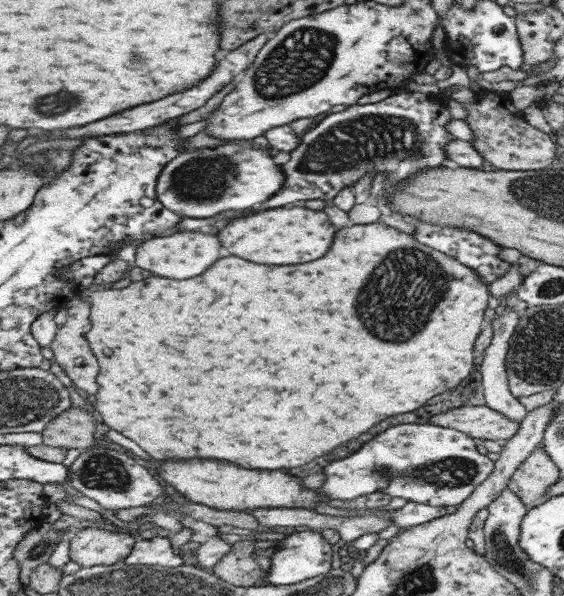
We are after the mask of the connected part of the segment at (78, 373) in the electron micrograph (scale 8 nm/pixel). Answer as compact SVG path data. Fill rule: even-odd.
M74 297L65 306L67 310L67 321L60 327L57 332L54 343L50 348L54 352L54 358L56 364L58 364L65 372L65 374L72 380L72 383L78 391L84 391L90 396L96 396L96 392L100 390L98 382L96 382L96 376L100 374L100 366L98 366L98 360L86 340L86 334L92 330L93 322L91 318L92 305L84 297Z

